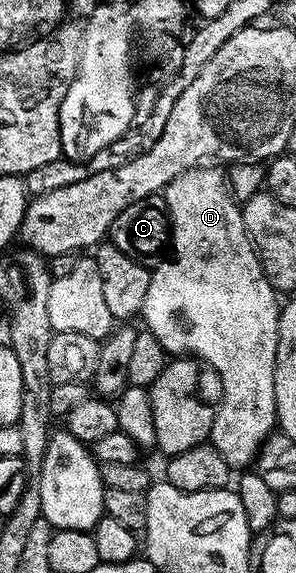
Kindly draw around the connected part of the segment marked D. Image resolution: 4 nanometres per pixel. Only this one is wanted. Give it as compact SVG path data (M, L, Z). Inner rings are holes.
M198 167L189 169L183 175L176 177L163 191L165 206L169 208L169 222L171 224L171 255L166 256L161 264L156 266L149 274L149 286L147 287L147 299L143 299L143 307L140 316L145 317L144 328L163 343L166 354L184 355L190 359L210 365L217 372L221 380L221 406L216 406L213 415L213 430L209 433L209 441L217 449L230 451L229 449L253 449L260 450L261 444L266 441L270 433L274 432L277 425L277 404L275 403L275 355L277 354L277 332L279 331L279 294L273 288L268 277L265 276L265 268L257 257L257 250L253 248L253 242L249 240L249 233L243 223L241 214L242 206L238 198L229 191L229 182L226 174L221 173L217 167Z

